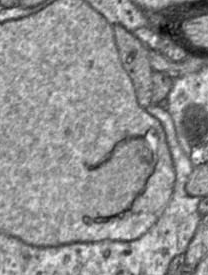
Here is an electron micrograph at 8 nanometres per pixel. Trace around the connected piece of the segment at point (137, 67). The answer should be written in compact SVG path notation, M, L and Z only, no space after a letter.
M113 25L115 42L123 68L131 78L139 105L151 105L152 73L149 48L122 25Z

